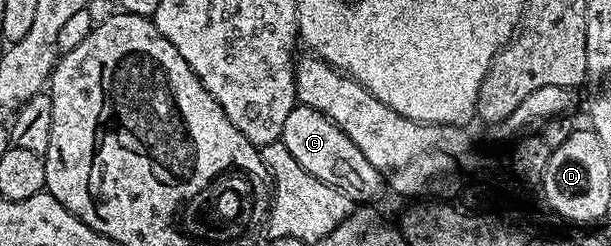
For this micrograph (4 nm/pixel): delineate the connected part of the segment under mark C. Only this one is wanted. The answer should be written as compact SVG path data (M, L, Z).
M294 105L292 112L288 112L288 117L284 119L284 132L280 140L284 148L292 152L296 164L300 164L304 172L316 176L316 180L324 180L324 184L344 192L349 198L370 204L384 190L380 172L376 172L376 168L368 164L364 152L360 152L360 148L356 148L356 144L352 144L352 140L348 140L348 136L340 132L337 124L328 120L328 116L316 112L316 108Z

